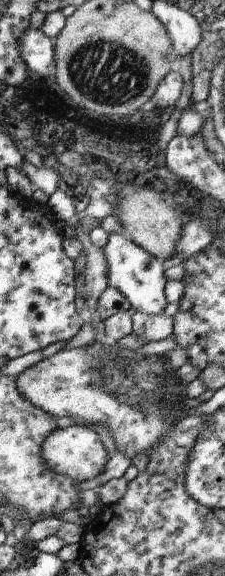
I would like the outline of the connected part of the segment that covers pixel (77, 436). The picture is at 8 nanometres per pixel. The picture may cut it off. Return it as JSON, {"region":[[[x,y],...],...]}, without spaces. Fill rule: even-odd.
{"region":[[[83,425],[69,426],[69,428],[59,428],[42,446],[43,455],[47,460],[47,465],[59,474],[69,476],[69,478],[77,479],[79,483],[86,480],[95,479],[95,476],[103,470],[103,466],[107,464],[107,452],[99,440],[99,436]]]}

